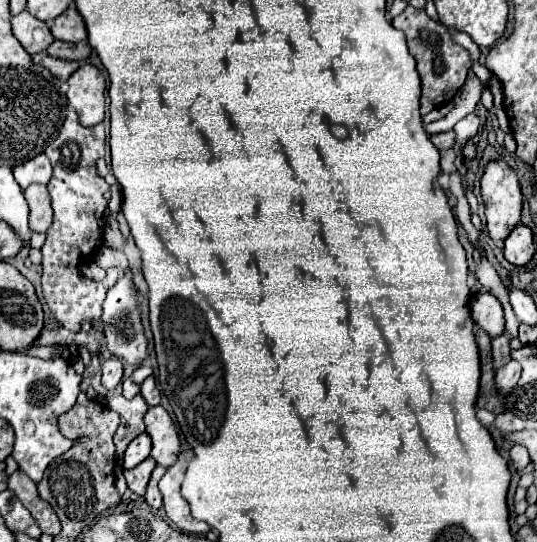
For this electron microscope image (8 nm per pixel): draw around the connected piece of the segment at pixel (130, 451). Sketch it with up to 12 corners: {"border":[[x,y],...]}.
{"border":[[147,432],[139,434],[123,454],[123,468],[137,466],[151,452]]}

